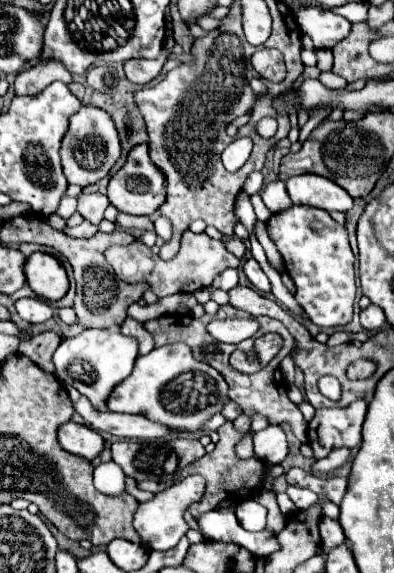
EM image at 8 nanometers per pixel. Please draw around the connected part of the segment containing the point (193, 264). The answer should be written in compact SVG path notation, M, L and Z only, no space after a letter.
M186 230L182 234L182 244L180 244L178 254L166 262L160 256L154 256L154 252L138 240L128 246L110 246L104 252L104 258L112 266L114 274L120 280L124 280L128 284L148 282L160 298L176 294L176 292L196 292L200 288L208 288L212 284L214 276L218 276L226 268L238 268L238 264L240 264L240 260L226 250L222 240L214 240L204 232L194 234L190 230Z

